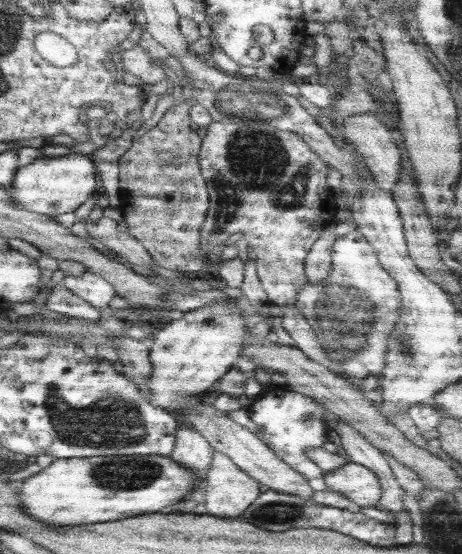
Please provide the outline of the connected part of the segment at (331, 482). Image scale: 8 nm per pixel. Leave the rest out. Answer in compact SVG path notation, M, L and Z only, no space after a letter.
M347 462L323 478L328 490L339 492L361 508L377 507L381 499L378 476L366 466Z

